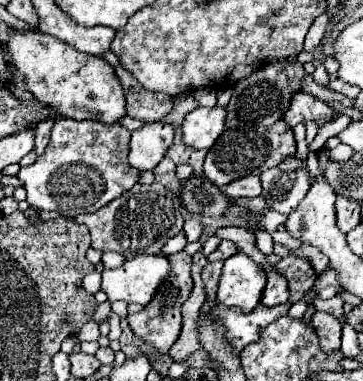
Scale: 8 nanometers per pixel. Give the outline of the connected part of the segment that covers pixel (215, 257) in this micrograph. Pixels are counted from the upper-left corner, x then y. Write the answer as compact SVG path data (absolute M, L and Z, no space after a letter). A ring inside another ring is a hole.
M221 241L221 245L219 245L219 249L217 251L213 251L207 259L209 261L219 261L219 259L229 259L231 255L235 255L237 253L237 249L235 249L235 245L231 245L231 241Z

